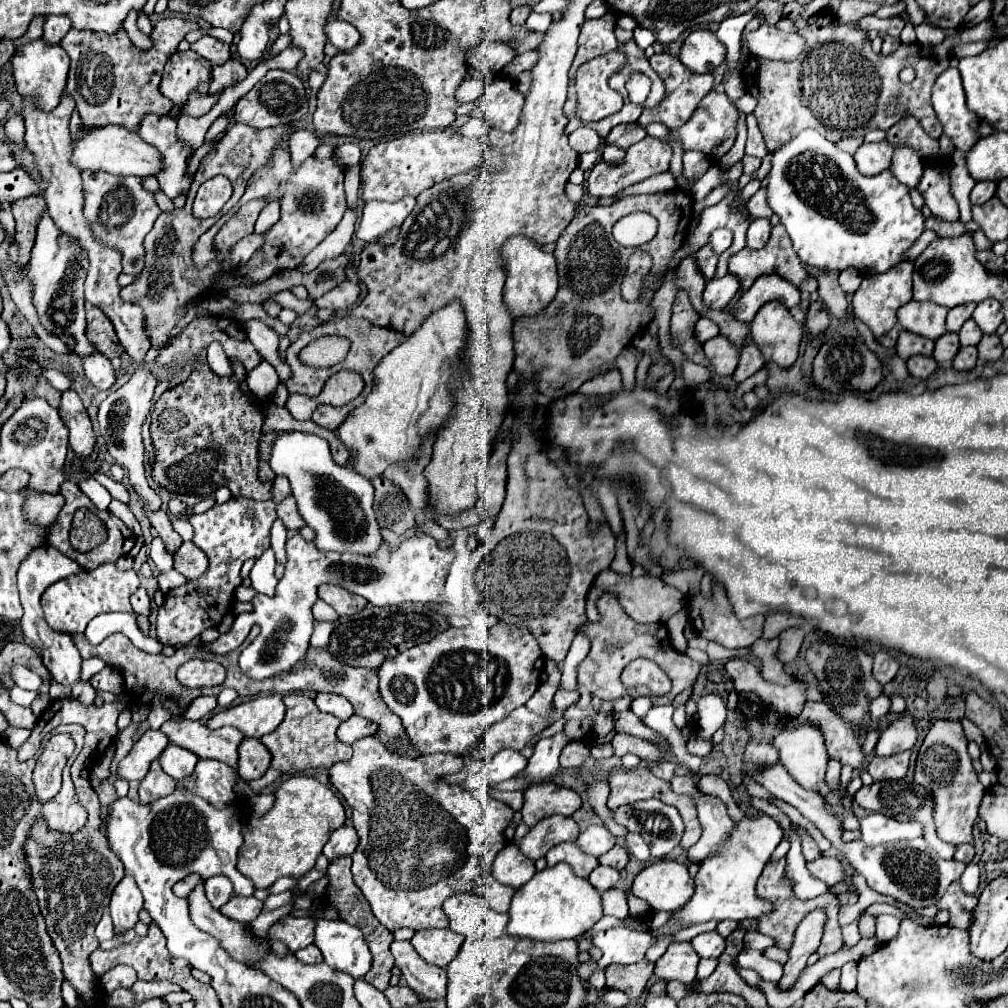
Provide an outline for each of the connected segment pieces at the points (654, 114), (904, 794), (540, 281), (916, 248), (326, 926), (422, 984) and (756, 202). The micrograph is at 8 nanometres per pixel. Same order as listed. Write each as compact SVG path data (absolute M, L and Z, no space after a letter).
M654 54L650 58L650 66L656 70L656 74L662 78L664 86L666 86L666 98L652 110L644 112L644 116L648 116L648 120L660 120L666 126L682 126L684 122L690 120L692 110L700 104L700 100L712 90L714 84L714 76L712 74L692 74L678 56L672 54Z
M896 780L896 782L874 782L874 786L862 786L858 792L856 792L856 802L866 808L866 810L872 810L872 812L882 812L886 816L892 816L896 820L918 820L926 826L924 830L924 838L926 842L938 852L940 858L944 860L950 860L956 852L956 846L944 842L938 838L936 834L936 824L934 824L934 816L932 816L932 794L922 790L920 784L916 782L906 782L906 780Z
M524 236L510 238L502 248L502 258L506 260L506 286L504 286L504 304L510 310L510 316L530 318L538 316L556 296L558 292L558 272L554 254L546 254L540 246Z
M924 230L924 234L922 234L913 246L905 253L903 259L914 261L924 251L928 244L930 244L930 240L934 240L934 238L938 238L936 232Z
M318 920L316 942L324 962L336 970L362 978L372 966L370 948L356 926L342 924L342 920Z
M394 940L392 942L392 954L396 960L396 966L402 970L402 976L406 984L420 996L428 1000L444 998L446 996L446 986L448 986L448 976L444 968L436 968L416 954L412 944L408 940Z
M760 188L747 202L747 209L752 218L770 218L772 212L766 204L766 188Z

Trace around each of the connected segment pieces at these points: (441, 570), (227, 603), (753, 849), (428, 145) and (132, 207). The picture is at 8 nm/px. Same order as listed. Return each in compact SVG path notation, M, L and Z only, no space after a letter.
M410 532L408 538L400 542L400 546L392 548L384 540L376 554L360 556L350 552L320 552L314 542L304 540L300 534L294 534L288 544L288 562L284 578L278 582L276 596L256 594L252 604L254 612L238 614L230 632L220 634L220 638L212 644L200 644L216 654L224 655L226 652L236 650L248 636L254 624L262 626L260 636L242 650L240 654L240 668L252 680L264 680L274 674L290 670L296 662L300 662L308 650L310 636L312 636L312 606L318 600L318 586L324 582L338 584L350 592L364 596L374 606L396 606L402 602L448 602L444 584L450 572L450 566L456 558L452 548L440 550L438 542L428 536L416 536Z
M230 498L224 504L214 504L202 514L188 514L188 522L194 528L194 544L202 548L208 556L208 570L192 582L182 584L166 594L164 606L158 610L156 634L158 642L164 646L188 644L212 626L218 626L222 618L230 612L234 602L234 592L242 584L242 564L248 558L262 556L270 546L270 528L276 520L276 502L254 502L250 498Z
M746 812L744 820L736 822L736 828L732 830L732 836L728 836L726 844L718 848L704 864L700 864L700 870L696 874L696 892L686 902L684 908L674 912L684 926L694 926L700 922L706 922L710 918L714 920L736 920L742 918L760 918L766 912L772 912L772 902L756 896L756 880L762 874L762 868L770 860L774 848L782 840L782 828L778 822L766 814L752 814Z
M454 128L416 132L396 138L392 142L380 142L374 146L362 166L362 200L386 200L396 202L404 196L418 196L422 190L442 182L454 174L480 168L484 162L484 138L462 138Z
M84 170L82 180L86 192L84 214L92 224L94 236L104 244L122 250L124 272L136 276L144 268L144 236L162 214L152 192L144 190L142 180L136 176L114 176L104 170Z

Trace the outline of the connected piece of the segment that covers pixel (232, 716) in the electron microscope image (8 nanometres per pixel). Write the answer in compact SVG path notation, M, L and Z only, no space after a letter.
M270 694L270 696L252 698L238 706L224 708L222 712L214 714L206 722L206 726L208 728L234 726L248 738L260 738L276 730L282 720L284 720L282 694Z

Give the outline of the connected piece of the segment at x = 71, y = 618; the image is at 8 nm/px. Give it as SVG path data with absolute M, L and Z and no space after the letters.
M112 562L100 564L94 570L82 570L80 574L68 576L66 580L60 580L52 584L42 594L42 610L48 626L56 632L66 634L82 634L86 630L86 624L102 614L102 612L130 612L130 596L140 588L140 576L134 568L130 570L118 570Z

